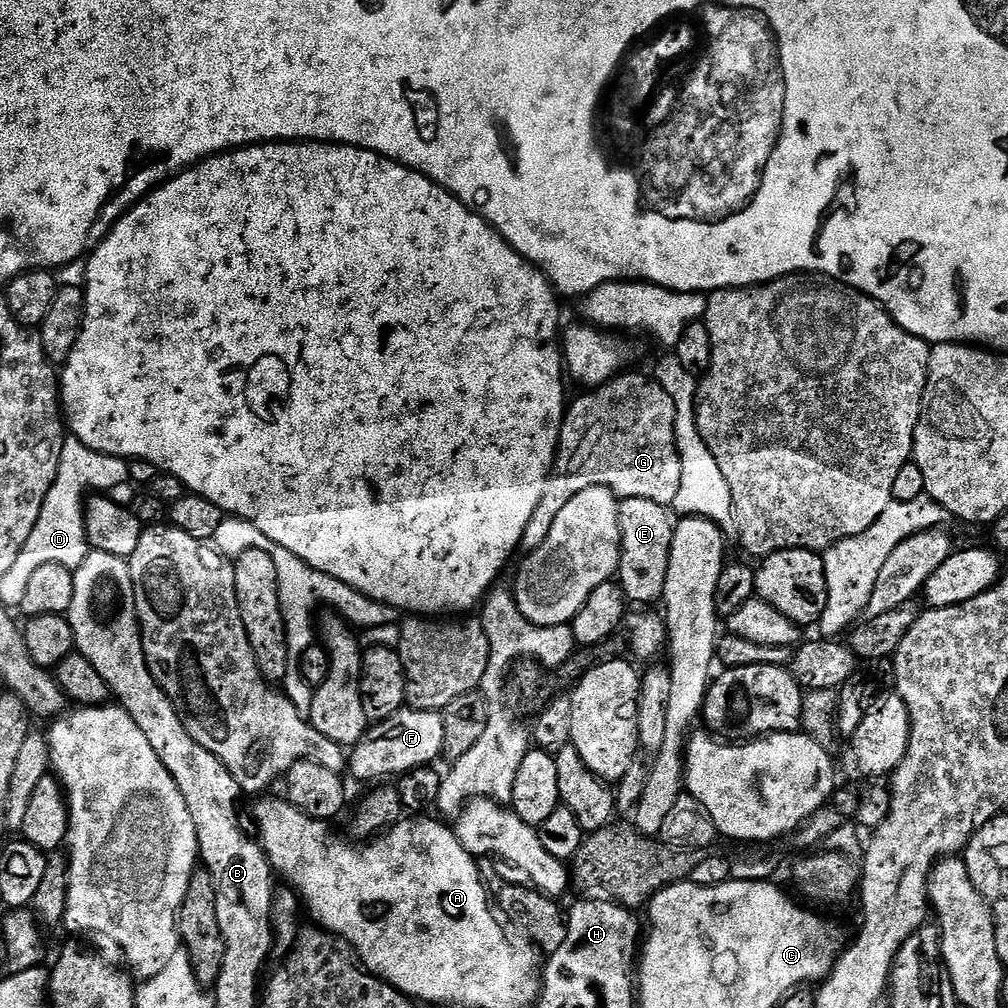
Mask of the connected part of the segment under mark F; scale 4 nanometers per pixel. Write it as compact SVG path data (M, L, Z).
M400 707L386 719L373 723L347 757L351 779L380 782L383 776L399 778L415 768L432 766L441 759L443 718L440 712L423 712L417 708Z

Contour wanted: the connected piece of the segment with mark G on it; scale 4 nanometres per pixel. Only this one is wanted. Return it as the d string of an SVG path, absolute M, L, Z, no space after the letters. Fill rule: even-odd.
M617 374L600 387L585 391L585 396L577 395L572 400L576 408L570 403L567 405L567 409L572 411L572 420L576 420L576 432L580 432L580 428L584 428L584 432L580 432L580 436L569 437L569 440L576 442L569 443L569 450L563 454L568 456L568 464L564 464L564 472L551 473L547 481L551 491L538 502L535 513L537 517L552 519L558 510L562 510L572 493L587 488L609 488L617 498L646 498L665 506L674 502L682 476L679 456L675 451L676 407L655 379L624 375Z

